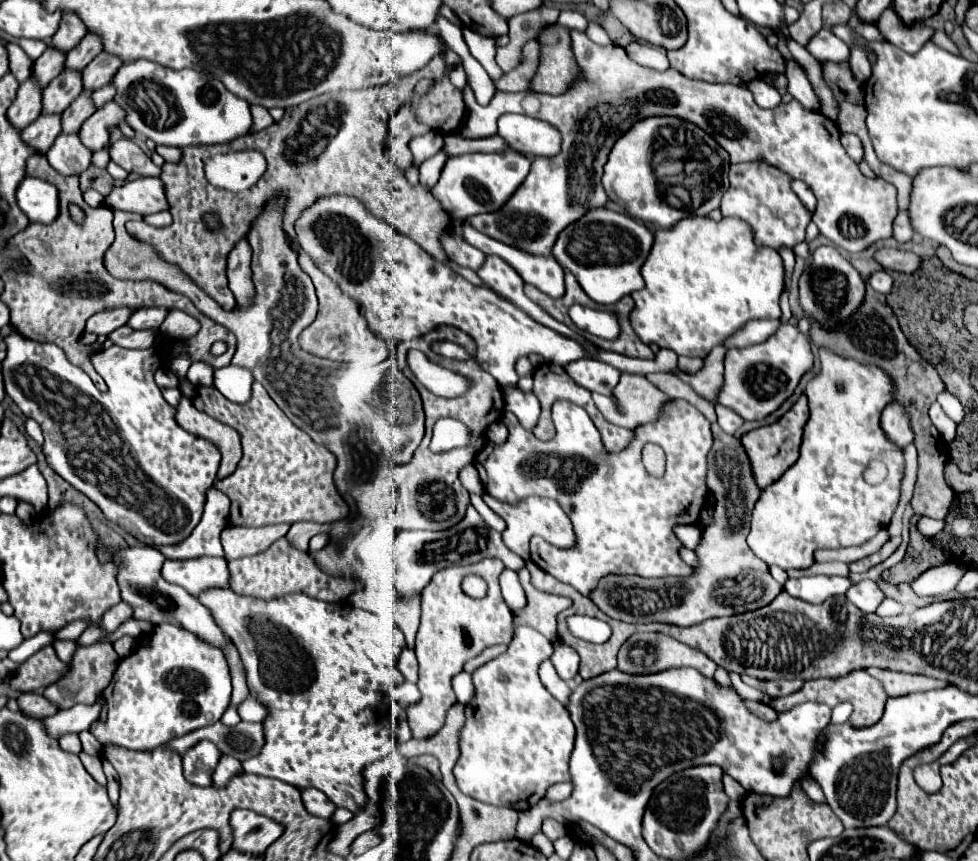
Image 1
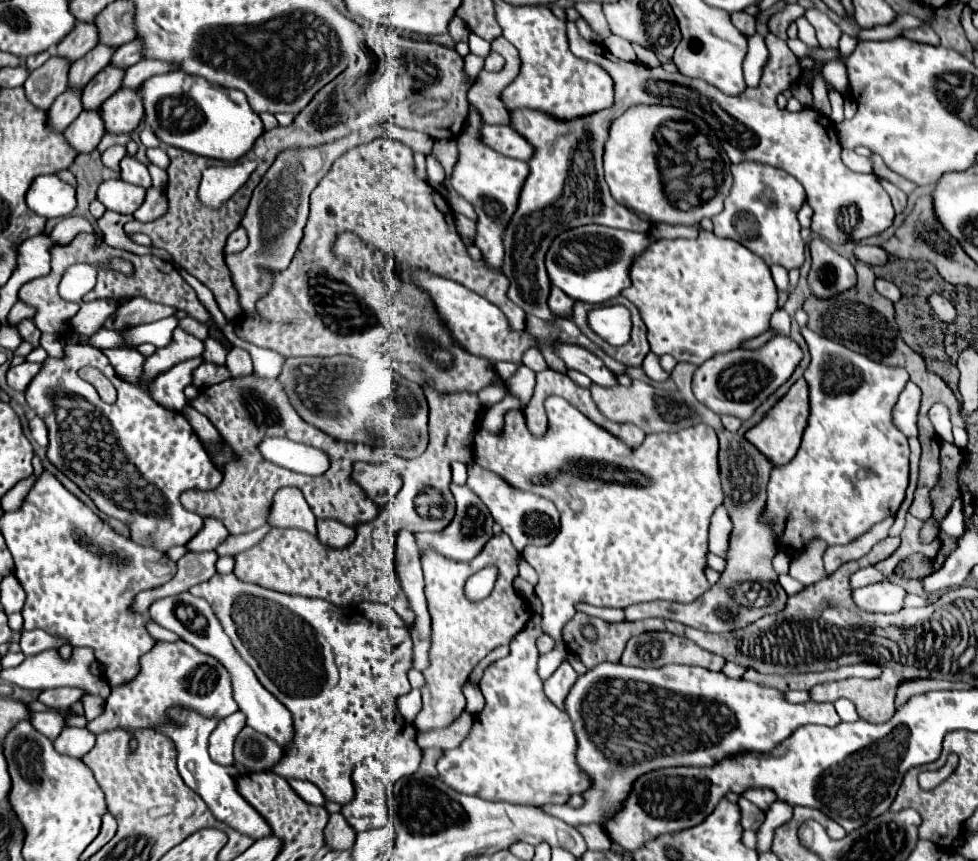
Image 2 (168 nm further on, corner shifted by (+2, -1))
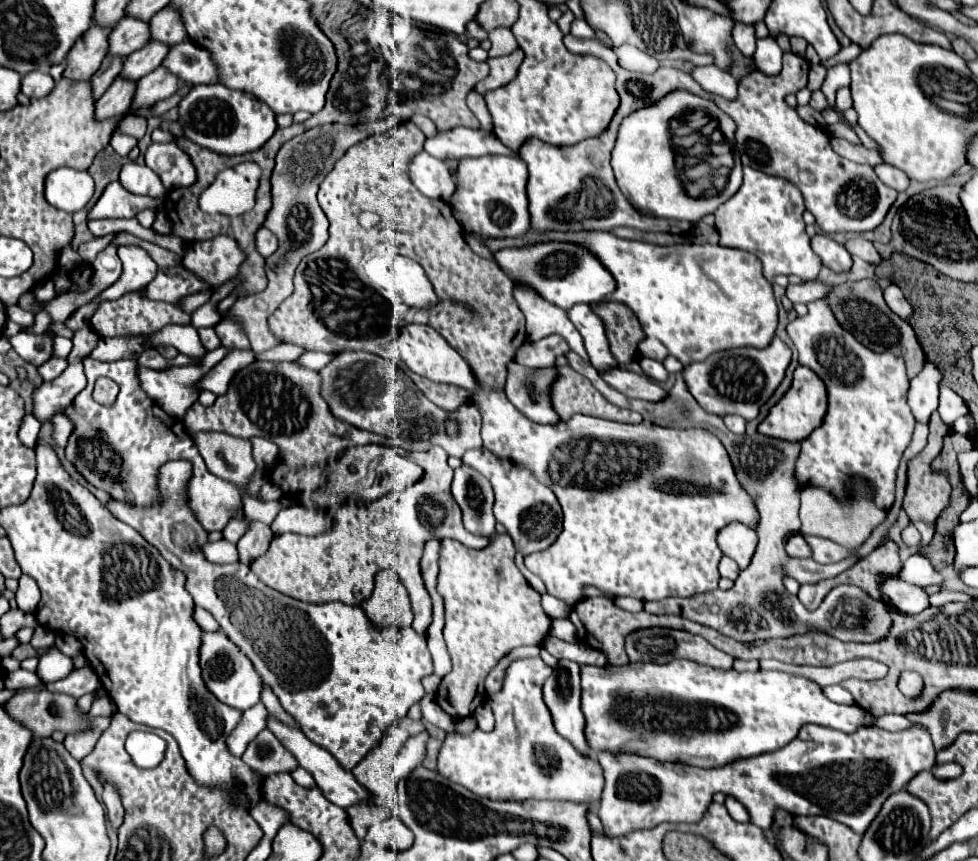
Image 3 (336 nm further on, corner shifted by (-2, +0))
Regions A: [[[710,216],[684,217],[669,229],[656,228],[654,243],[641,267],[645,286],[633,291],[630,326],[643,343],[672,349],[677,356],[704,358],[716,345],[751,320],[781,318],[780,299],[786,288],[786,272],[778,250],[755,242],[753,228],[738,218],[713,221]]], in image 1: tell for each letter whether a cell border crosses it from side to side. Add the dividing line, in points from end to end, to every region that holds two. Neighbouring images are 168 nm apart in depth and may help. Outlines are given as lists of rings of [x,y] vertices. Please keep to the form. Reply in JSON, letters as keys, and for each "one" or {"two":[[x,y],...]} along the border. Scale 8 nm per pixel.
{"A":"one"}

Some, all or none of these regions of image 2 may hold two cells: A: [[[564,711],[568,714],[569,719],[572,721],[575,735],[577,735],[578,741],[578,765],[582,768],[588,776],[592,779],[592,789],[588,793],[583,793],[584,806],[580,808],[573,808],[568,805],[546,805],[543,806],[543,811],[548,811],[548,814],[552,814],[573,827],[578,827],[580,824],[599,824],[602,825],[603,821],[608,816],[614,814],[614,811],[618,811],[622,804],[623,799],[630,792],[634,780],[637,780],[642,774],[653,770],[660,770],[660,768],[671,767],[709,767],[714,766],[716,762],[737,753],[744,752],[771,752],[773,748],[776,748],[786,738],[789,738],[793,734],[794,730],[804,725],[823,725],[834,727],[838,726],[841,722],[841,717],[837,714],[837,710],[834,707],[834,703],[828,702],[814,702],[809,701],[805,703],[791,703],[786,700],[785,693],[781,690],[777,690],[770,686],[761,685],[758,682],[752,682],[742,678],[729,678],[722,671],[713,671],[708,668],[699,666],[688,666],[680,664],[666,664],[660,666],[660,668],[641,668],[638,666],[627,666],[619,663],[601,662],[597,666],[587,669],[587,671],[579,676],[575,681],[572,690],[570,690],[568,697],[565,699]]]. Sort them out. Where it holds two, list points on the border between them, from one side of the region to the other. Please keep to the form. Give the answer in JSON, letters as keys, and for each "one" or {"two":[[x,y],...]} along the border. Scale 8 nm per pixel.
{"A":"one"}

